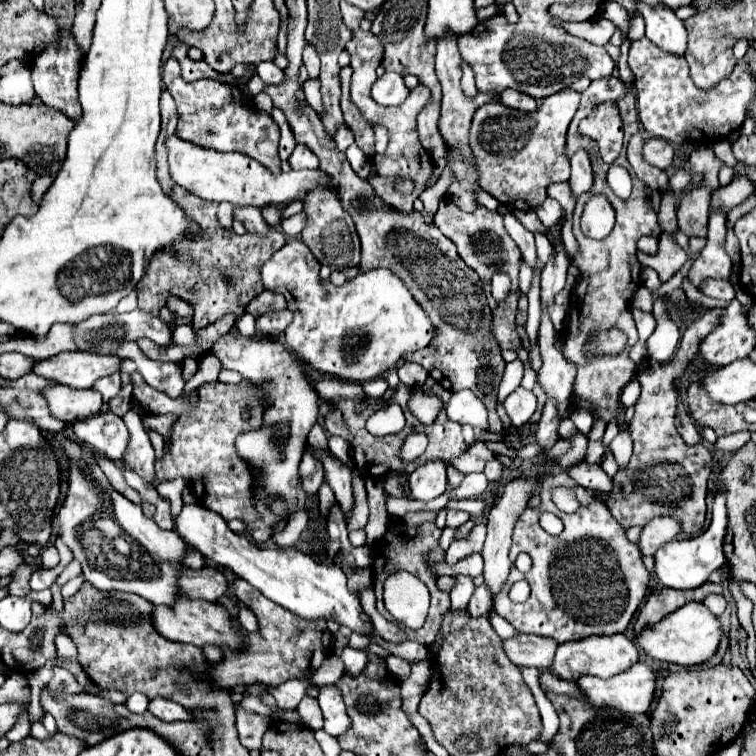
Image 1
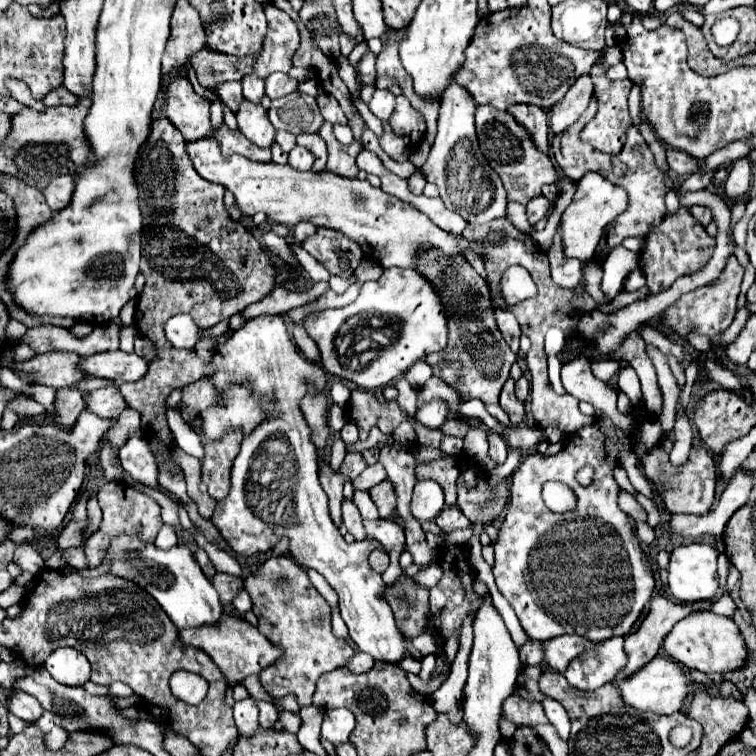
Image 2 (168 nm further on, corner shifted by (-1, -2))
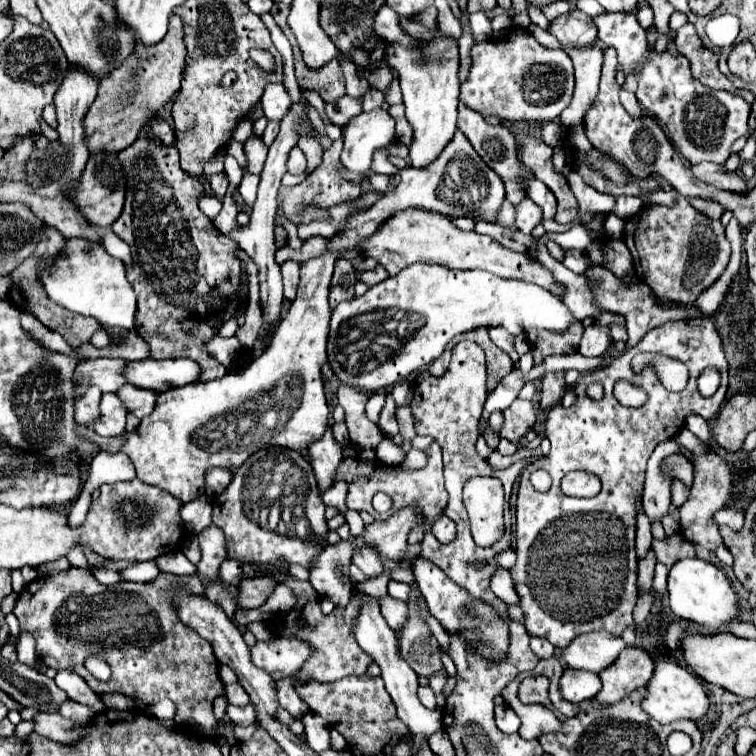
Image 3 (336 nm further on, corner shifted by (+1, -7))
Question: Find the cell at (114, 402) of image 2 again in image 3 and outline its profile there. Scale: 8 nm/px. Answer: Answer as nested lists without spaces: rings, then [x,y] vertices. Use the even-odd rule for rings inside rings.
[[[125,384],[123,388],[119,388],[117,396],[123,400],[125,408],[129,408],[129,412],[133,412],[137,418],[143,418],[143,416],[151,414],[151,410],[153,410],[153,406],[157,402],[155,392],[137,388],[133,384]]]

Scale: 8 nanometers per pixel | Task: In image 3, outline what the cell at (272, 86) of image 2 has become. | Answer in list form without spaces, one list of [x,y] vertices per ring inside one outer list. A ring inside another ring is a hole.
[[[267,84],[265,92],[261,96],[261,106],[269,120],[279,122],[291,108],[291,100],[289,100],[285,86],[283,84]]]

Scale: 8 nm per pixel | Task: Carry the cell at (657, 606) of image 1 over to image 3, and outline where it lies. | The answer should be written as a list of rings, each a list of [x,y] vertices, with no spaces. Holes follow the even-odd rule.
[[[625,648],[621,656],[599,674],[603,688],[595,696],[595,700],[599,704],[619,702],[629,692],[645,686],[653,676],[653,668],[655,668],[653,656],[647,650]]]

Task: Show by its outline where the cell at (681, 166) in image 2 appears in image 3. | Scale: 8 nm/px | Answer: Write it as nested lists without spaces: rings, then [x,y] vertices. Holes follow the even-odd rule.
[[[711,162],[693,164],[691,172],[695,178],[699,178],[715,188],[721,188],[721,190],[731,190],[731,192],[747,192],[749,190],[747,182],[739,176],[739,172],[729,172],[725,166],[719,166],[719,164],[711,164]]]

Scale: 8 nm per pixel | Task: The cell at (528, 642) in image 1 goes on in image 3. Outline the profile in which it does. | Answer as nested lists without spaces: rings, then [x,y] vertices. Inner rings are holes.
[[[589,632],[577,636],[567,648],[561,650],[561,658],[567,668],[581,668],[599,674],[615,662],[625,648],[625,642],[609,632]]]

